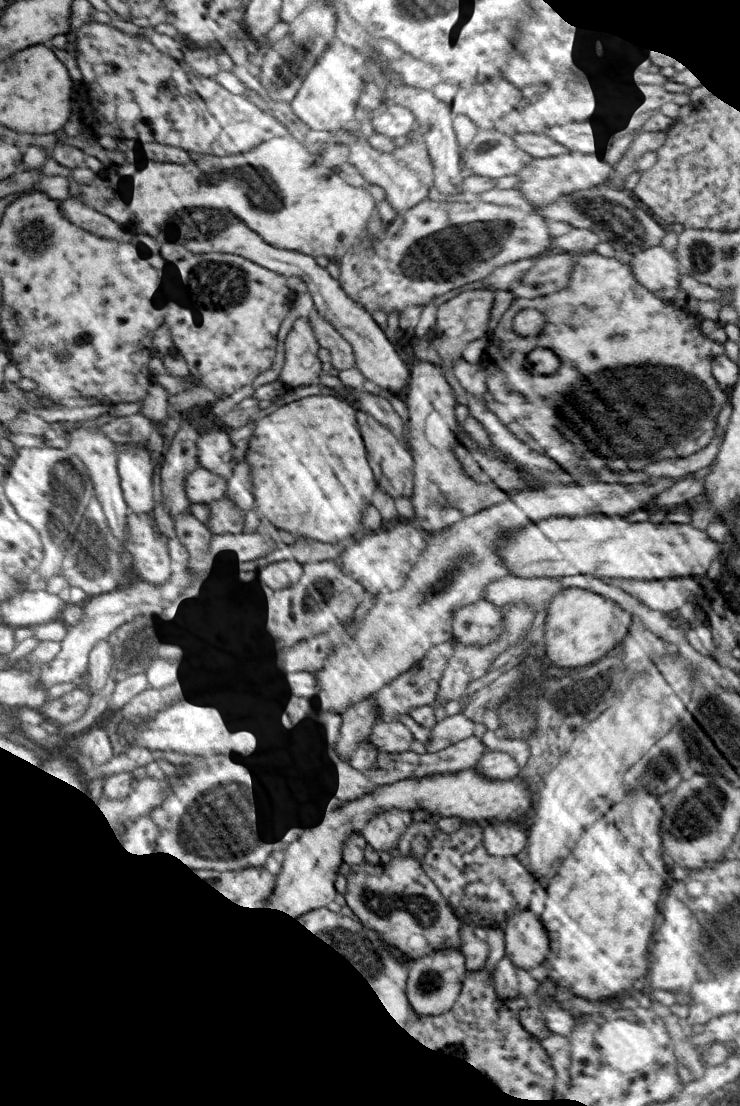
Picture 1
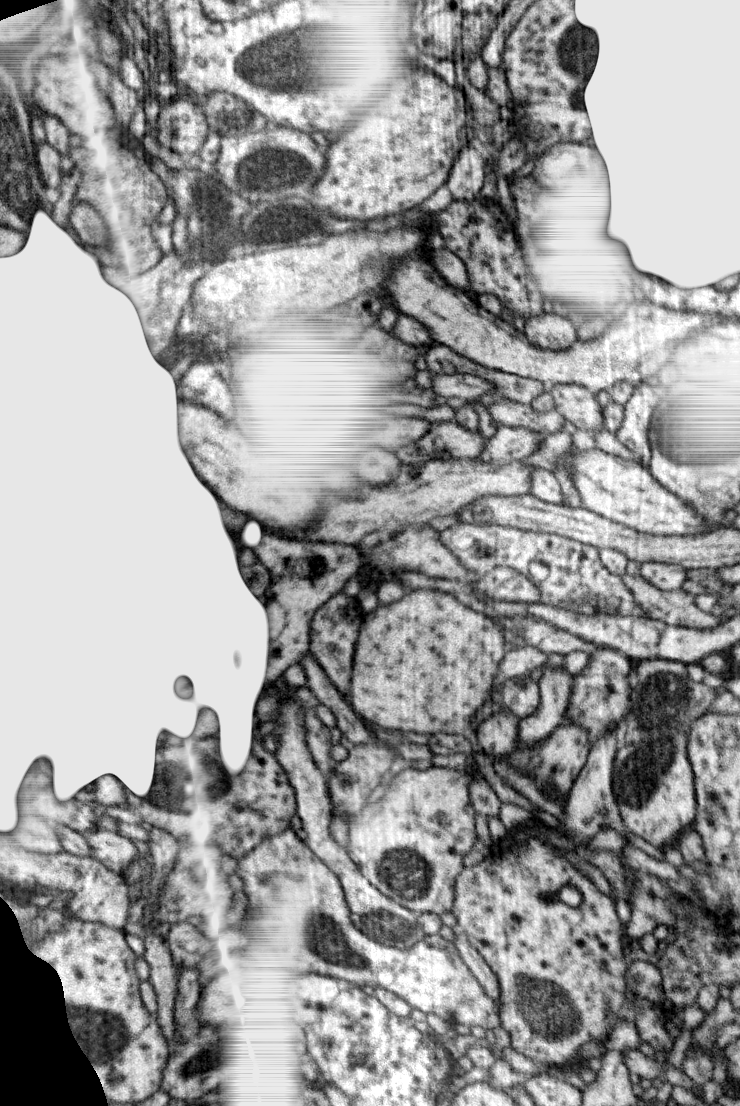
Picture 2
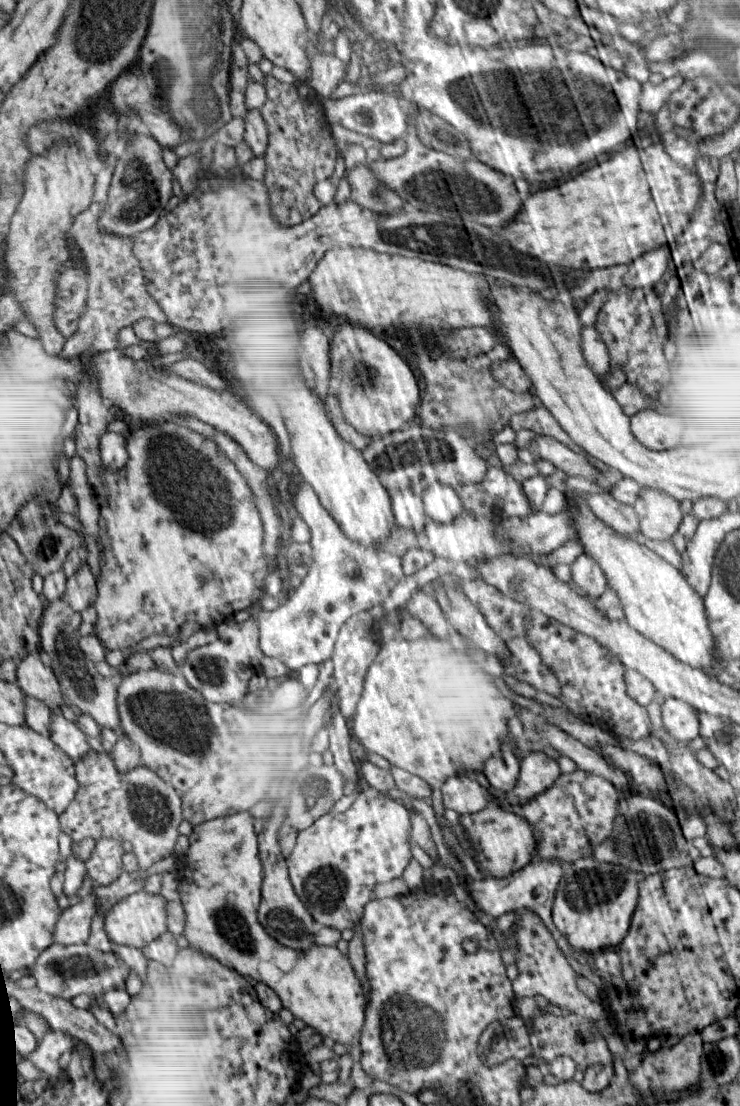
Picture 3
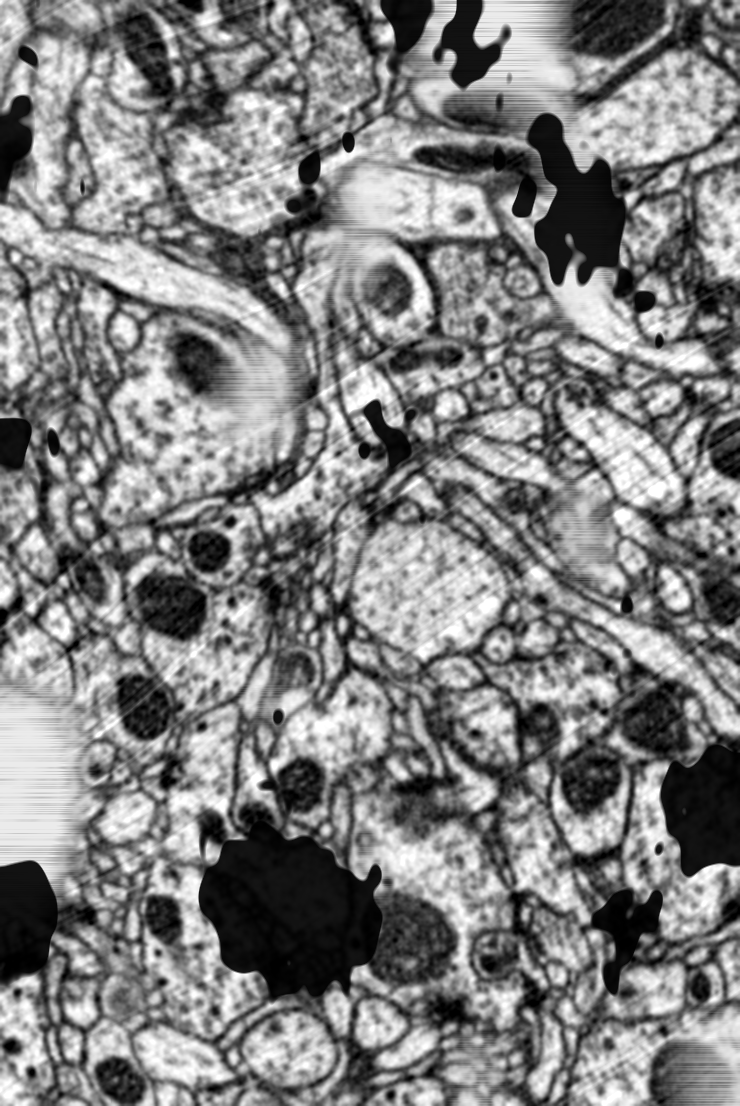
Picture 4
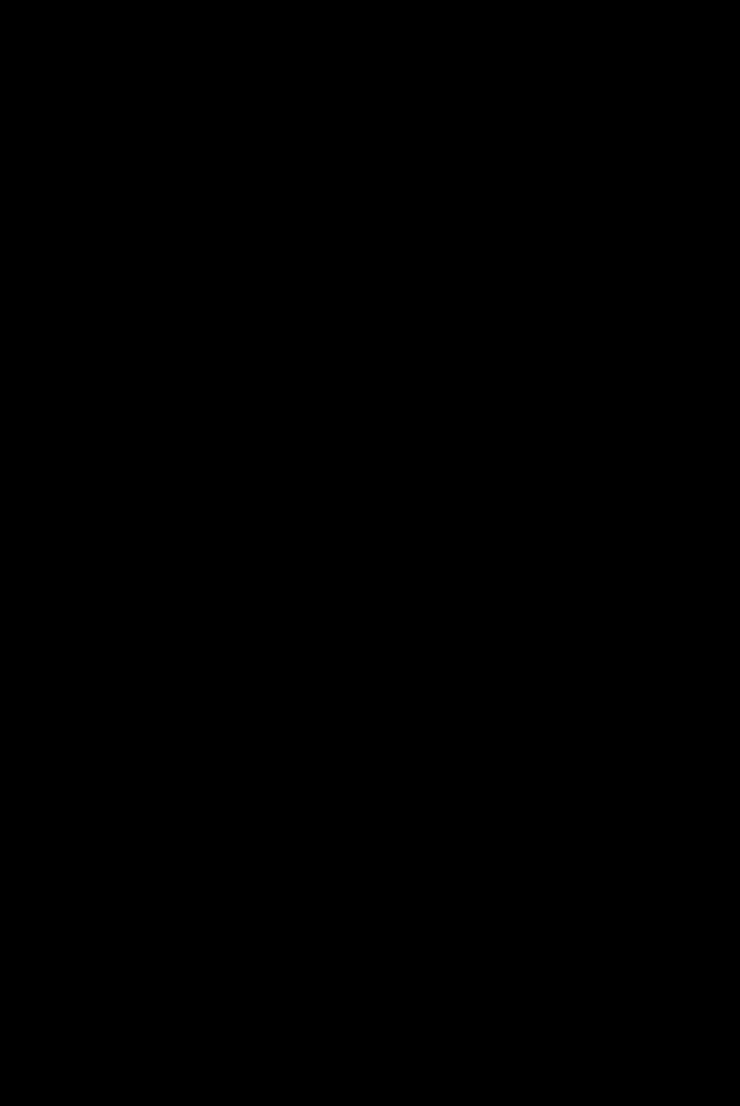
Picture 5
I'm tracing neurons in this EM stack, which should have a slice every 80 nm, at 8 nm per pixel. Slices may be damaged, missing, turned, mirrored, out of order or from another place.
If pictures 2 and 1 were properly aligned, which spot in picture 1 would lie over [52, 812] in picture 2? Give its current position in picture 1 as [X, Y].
[589, 163]

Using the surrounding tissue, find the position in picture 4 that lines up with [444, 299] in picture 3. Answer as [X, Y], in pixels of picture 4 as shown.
[472, 215]

